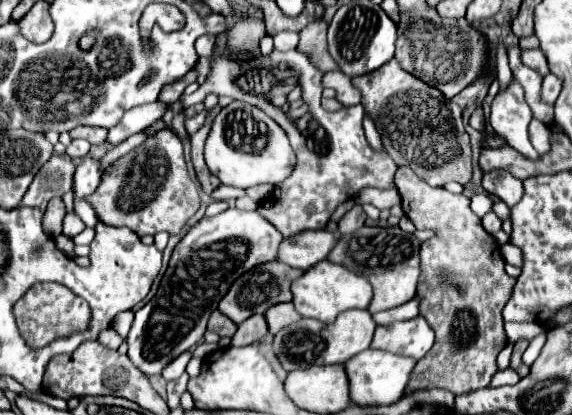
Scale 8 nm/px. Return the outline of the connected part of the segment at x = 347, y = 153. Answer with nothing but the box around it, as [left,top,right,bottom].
[182,37,396,237]

